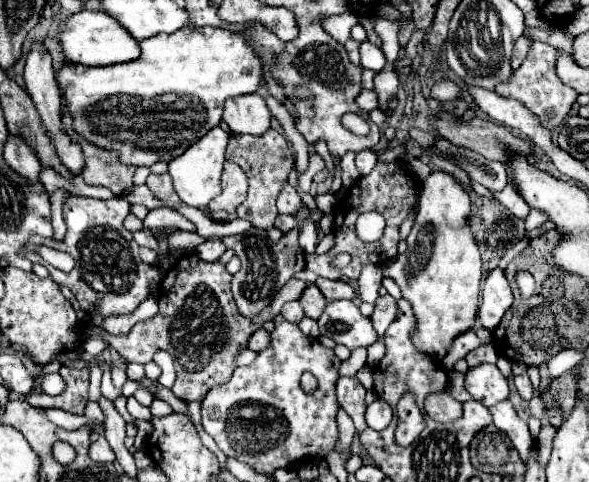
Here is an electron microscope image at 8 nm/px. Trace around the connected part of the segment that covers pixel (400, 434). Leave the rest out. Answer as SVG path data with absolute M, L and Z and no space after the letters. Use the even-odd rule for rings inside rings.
M405 392L401 396L397 404L397 416L399 416L399 424L395 430L395 440L399 446L409 446L423 432L425 426L423 414L417 406L413 392Z

